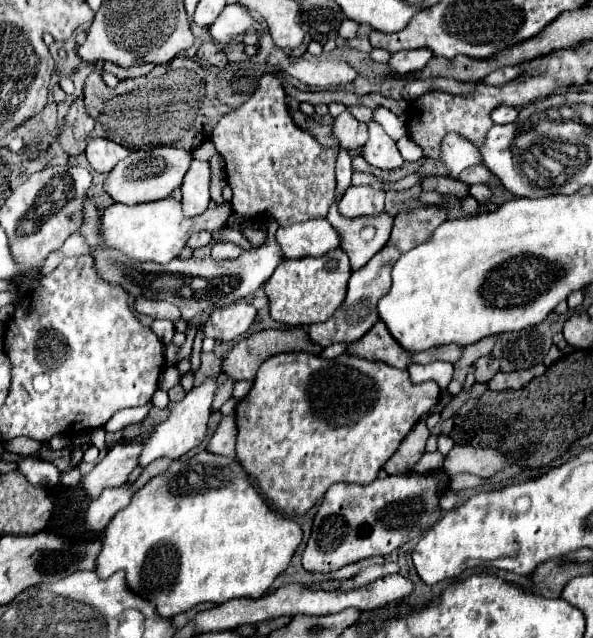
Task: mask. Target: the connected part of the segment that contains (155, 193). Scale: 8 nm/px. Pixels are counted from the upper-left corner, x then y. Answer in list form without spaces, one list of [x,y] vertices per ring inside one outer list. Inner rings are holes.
[[[149,146],[143,150],[135,150],[111,170],[109,178],[105,180],[105,190],[113,196],[115,202],[121,204],[141,204],[169,198],[175,188],[181,188],[191,160],[191,152],[171,146]]]

